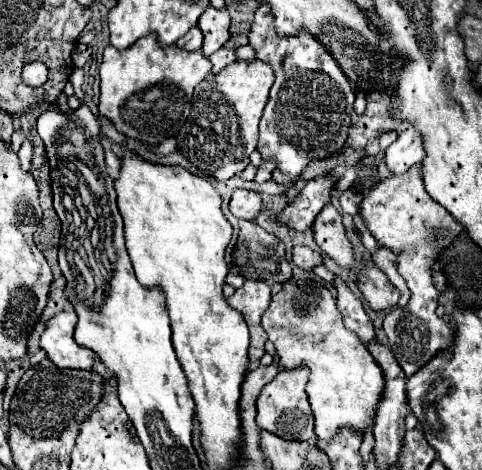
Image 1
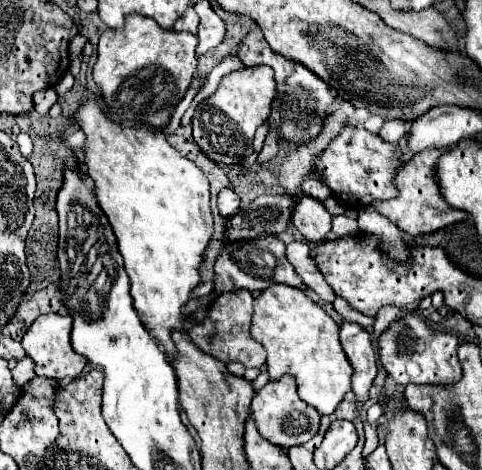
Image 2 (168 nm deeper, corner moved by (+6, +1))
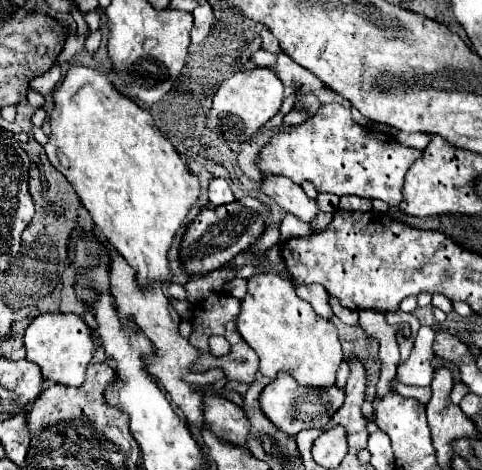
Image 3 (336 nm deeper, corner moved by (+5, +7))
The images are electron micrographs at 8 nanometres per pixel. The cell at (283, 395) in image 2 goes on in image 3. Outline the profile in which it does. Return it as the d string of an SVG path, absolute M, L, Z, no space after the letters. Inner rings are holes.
M279 373L279 377L275 381L271 381L261 393L263 413L273 421L275 427L279 427L281 431L285 431L289 435L297 435L303 429L323 427L329 421L329 417L333 417L337 413L337 409L343 405L343 401L345 401L345 391L339 389L337 385L333 385L331 389L303 387L303 395L301 395L301 385L297 385L297 381L289 373Z

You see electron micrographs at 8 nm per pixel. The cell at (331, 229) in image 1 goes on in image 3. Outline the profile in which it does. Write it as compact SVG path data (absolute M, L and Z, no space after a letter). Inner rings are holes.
M263 177L261 191L269 195L283 211L297 215L305 223L309 223L319 213L317 203L309 199L303 189L287 177Z

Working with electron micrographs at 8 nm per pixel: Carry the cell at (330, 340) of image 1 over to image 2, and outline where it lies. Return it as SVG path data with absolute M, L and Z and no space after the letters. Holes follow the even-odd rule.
M272 285L266 291L262 291L254 299L254 317L252 317L252 337L258 339L266 353L268 353L268 375L272 381L280 379L282 375L290 373L296 377L298 383L298 395L320 415L332 415L336 407L342 403L344 395L350 391L350 379L354 375L354 369L350 367L350 361L346 359L346 353L342 351L340 337L338 337L338 325L336 321L318 305L314 303L302 289L290 287L290 285Z

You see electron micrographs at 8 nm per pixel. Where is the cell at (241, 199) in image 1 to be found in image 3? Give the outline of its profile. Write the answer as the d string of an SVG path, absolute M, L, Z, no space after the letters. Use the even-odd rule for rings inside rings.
M211 179L211 183L209 183L209 203L217 207L217 205L233 203L233 201L235 201L235 197L233 197L227 181L225 179Z

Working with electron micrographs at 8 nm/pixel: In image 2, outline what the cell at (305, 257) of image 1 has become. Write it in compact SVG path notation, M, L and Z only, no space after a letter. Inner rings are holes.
M296 241L290 243L286 249L286 257L294 265L294 269L302 277L302 281L308 287L312 287L322 301L328 301L328 303L334 301L334 291L322 279L322 273L318 271L318 265L314 263L314 257L312 257L308 243L296 243Z

